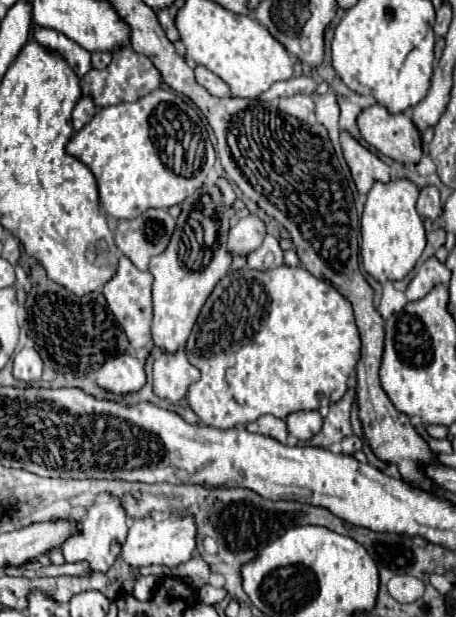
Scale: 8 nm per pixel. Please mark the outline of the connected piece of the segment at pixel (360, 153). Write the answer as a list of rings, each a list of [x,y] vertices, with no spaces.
[[[340,134],[344,160],[352,172],[354,184],[360,194],[368,194],[376,182],[390,182],[390,166],[386,166],[376,154],[360,146],[350,134]]]

